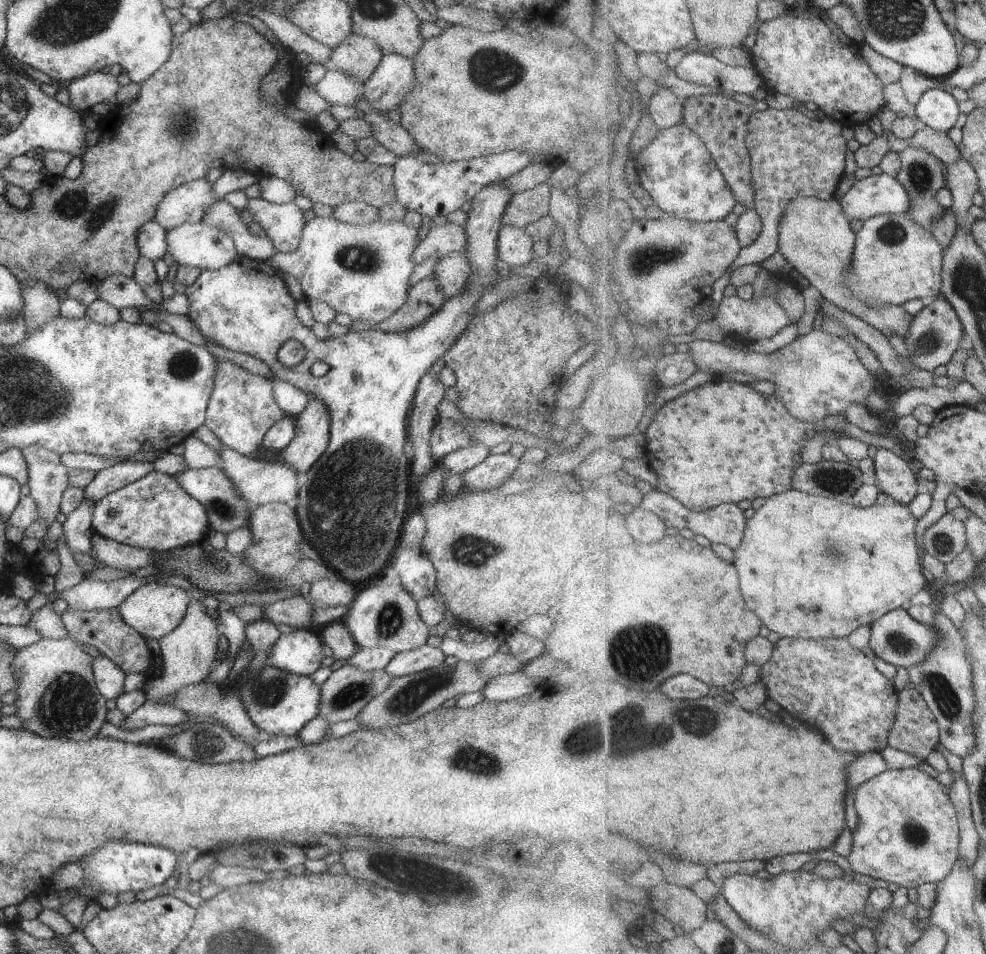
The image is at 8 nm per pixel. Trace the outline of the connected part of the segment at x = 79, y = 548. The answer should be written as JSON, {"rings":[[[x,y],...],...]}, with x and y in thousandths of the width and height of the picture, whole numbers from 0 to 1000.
{"rings":[[[85,520],[80,530],[67,541],[63,549],[63,560],[66,562],[66,570],[68,570],[72,579],[92,580],[91,565],[84,561],[88,556],[91,556],[93,546],[92,528],[94,527],[90,527]]]}

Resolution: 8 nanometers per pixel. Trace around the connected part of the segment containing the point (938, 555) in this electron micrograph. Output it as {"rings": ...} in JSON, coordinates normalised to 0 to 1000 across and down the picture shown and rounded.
{"rings":[[[959,537],[937,558],[933,568],[935,580],[946,582],[952,589],[962,593],[980,578],[982,571],[980,549],[967,538]]]}

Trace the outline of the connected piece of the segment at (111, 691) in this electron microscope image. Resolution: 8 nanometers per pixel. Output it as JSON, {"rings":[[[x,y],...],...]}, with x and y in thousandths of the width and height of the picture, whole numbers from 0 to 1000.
{"rings":[[[104,687],[94,689],[92,696],[100,727],[108,734],[118,733],[125,725],[124,719],[128,706],[116,694],[113,694]]]}

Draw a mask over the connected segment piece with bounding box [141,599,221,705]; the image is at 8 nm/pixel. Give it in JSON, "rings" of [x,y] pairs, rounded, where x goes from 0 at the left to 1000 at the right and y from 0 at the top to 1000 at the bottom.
{"rings":[[[196,629],[189,635],[188,644],[182,654],[159,673],[162,677],[164,699],[162,706],[148,711],[143,721],[148,734],[174,739],[174,730],[181,721],[200,717],[210,710],[217,700],[219,673],[224,668],[220,660],[220,651],[210,646],[210,637],[205,630]]]}

